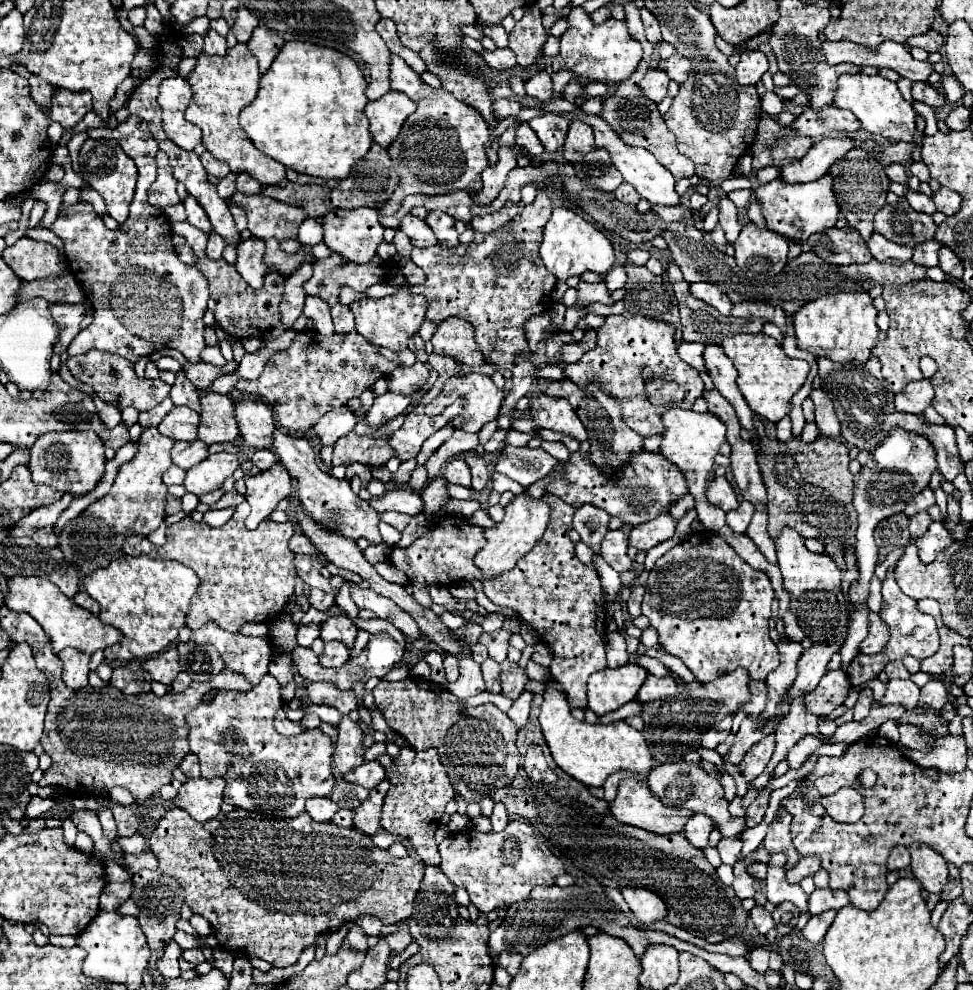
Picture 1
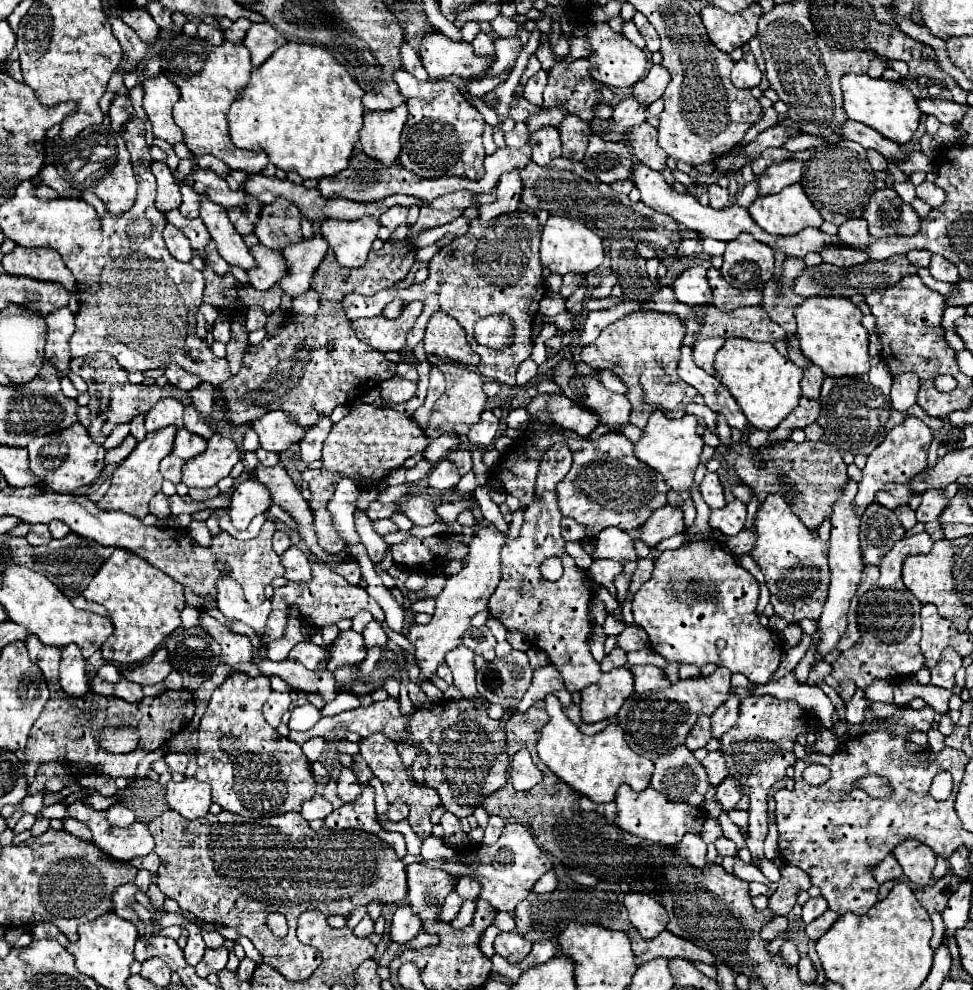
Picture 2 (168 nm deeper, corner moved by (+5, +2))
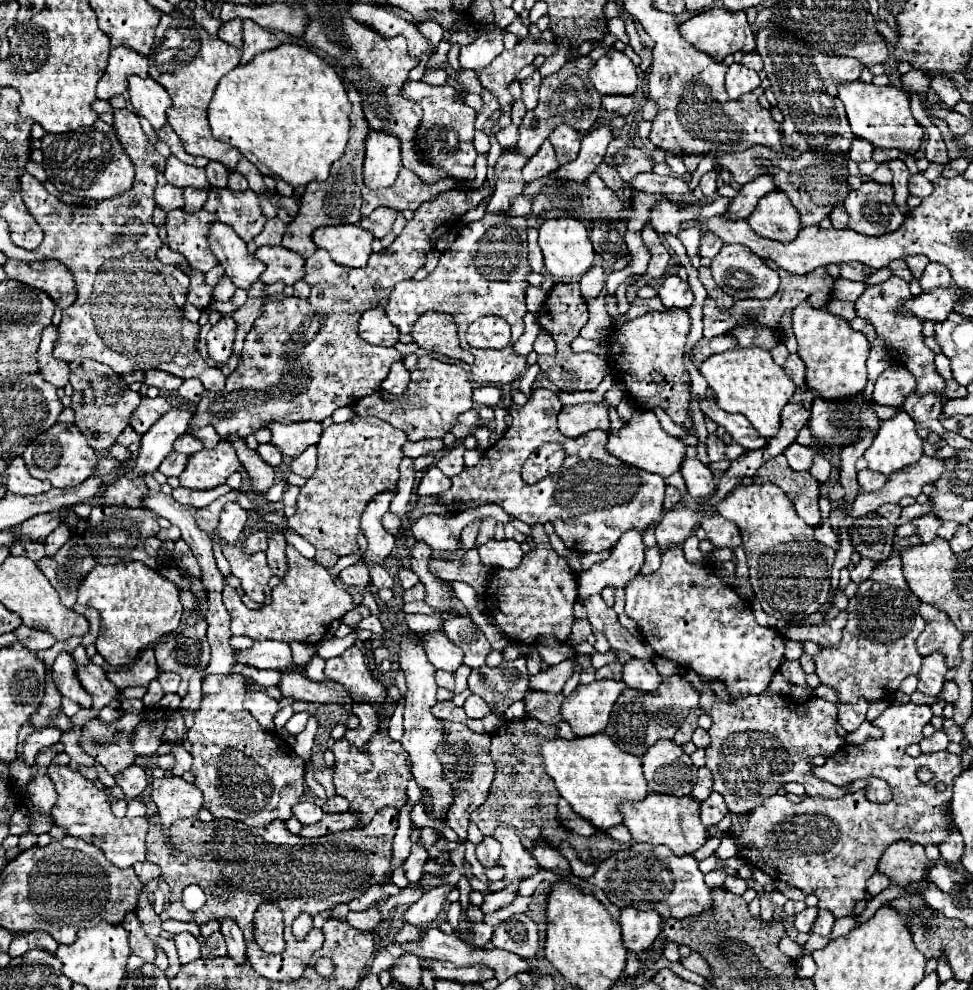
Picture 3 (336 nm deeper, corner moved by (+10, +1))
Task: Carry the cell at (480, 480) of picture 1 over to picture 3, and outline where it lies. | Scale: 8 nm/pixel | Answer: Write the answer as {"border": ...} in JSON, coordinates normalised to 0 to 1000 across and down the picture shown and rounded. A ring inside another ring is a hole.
{"border":[[[475,448],[467,451],[465,455],[460,455],[460,457],[458,457],[450,467],[448,467],[448,471],[450,471],[450,473],[452,473],[460,483],[473,479],[475,473],[477,473],[477,465],[475,465],[477,455],[479,455],[479,453],[477,453]]]}

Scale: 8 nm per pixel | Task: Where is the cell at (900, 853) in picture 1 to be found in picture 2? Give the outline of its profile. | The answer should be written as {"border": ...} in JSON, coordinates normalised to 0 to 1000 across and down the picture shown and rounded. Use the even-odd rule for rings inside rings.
{"border":[[[918,862],[914,866],[910,866],[899,878],[897,878],[897,886],[901,884],[901,890],[903,892],[910,892],[914,888],[924,888],[928,884],[926,880],[926,874],[918,868]]]}

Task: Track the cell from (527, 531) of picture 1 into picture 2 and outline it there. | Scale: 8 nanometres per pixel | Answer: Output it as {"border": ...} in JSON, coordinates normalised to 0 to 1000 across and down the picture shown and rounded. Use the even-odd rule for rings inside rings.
{"border":[[[494,530],[490,538],[484,542],[482,548],[482,567],[480,571],[470,579],[459,583],[459,591],[449,607],[449,615],[445,619],[443,629],[439,631],[424,631],[420,635],[420,647],[427,654],[427,664],[433,676],[433,686],[441,686],[443,680],[457,668],[457,662],[466,658],[466,654],[474,652],[474,645],[478,637],[484,633],[484,623],[496,615],[501,615],[501,605],[509,597],[511,589],[515,587],[515,555],[523,546],[521,538],[513,536],[507,530]]]}

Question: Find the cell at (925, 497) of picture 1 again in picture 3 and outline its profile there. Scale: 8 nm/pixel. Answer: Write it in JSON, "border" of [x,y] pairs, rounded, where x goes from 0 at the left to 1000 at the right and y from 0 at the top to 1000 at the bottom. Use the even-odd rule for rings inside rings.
{"border":[[[884,475],[882,477],[882,489],[890,495],[890,497],[898,497],[904,495],[911,487],[911,481],[904,481],[904,477],[896,477],[896,475]]]}

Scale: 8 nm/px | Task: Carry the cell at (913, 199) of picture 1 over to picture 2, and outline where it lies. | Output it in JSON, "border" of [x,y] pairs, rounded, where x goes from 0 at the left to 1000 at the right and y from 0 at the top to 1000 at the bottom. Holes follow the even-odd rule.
{"border":[[[932,183],[932,185],[918,185],[918,191],[924,195],[924,199],[928,201],[928,205],[936,205],[942,197],[940,197],[940,189],[938,189],[938,185],[936,183]]]}

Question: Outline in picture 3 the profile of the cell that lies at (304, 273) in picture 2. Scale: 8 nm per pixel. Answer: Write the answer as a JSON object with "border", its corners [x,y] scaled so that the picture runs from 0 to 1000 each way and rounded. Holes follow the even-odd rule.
{"border":[[[358,85],[356,87],[358,93],[358,101],[362,105],[362,113],[360,113],[360,141],[356,145],[354,158],[349,158],[349,162],[345,162],[345,166],[341,166],[339,170],[339,178],[333,184],[319,184],[314,188],[314,194],[308,200],[308,210],[306,216],[302,218],[300,226],[296,226],[294,236],[290,240],[290,248],[306,255],[310,259],[321,259],[325,255],[325,246],[321,244],[321,234],[329,228],[339,226],[349,226],[349,222],[358,222],[362,226],[370,224],[370,208],[372,208],[372,164],[374,164],[374,141],[378,139],[378,123],[374,121],[374,111],[372,111],[372,101],[370,95],[366,93],[366,87]]]}

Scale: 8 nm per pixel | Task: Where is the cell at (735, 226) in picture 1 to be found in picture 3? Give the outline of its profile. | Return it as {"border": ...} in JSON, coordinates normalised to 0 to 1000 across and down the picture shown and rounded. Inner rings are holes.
{"border":[[[730,172],[719,180],[719,192],[724,194],[726,200],[734,200],[736,198],[736,180],[738,180],[736,172]]]}

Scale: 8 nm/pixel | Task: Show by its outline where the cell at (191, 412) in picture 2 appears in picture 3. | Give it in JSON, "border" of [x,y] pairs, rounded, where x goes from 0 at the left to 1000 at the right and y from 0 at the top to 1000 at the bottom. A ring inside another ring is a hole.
{"border":[[[210,430],[210,432],[203,432],[203,434],[199,434],[199,436],[195,436],[197,440],[201,440],[201,442],[206,442],[208,444],[208,448],[210,448],[210,453],[220,453],[224,446],[226,446],[226,438],[218,432],[218,430]]]}

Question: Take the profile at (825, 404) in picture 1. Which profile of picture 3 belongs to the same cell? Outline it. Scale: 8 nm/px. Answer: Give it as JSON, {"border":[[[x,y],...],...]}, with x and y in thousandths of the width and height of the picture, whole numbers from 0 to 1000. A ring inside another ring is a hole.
{"border":[[[812,358],[810,360],[810,364],[806,366],[806,376],[820,388],[820,392],[824,392],[824,394],[830,394],[830,390],[828,390],[828,386],[826,386],[826,376],[828,376],[828,370],[826,370],[826,366],[822,364],[822,360],[820,358]]]}

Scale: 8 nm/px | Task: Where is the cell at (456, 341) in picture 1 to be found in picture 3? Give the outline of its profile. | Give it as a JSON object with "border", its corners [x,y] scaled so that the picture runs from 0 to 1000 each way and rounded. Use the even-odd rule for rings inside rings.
{"border":[[[436,315],[428,323],[421,339],[432,352],[436,352],[440,356],[448,356],[448,358],[454,358],[454,360],[460,360],[460,362],[467,362],[467,364],[473,364],[479,368],[485,368],[485,364],[487,364],[487,360],[483,356],[473,352],[469,327],[467,327],[465,319],[460,319],[460,317]]]}

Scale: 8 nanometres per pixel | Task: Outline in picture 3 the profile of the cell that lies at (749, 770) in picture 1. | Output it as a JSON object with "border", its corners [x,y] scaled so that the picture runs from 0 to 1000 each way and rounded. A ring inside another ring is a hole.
{"border":[[[732,800],[728,808],[721,810],[721,822],[719,822],[719,828],[726,836],[730,834],[736,834],[744,824],[748,822],[748,816],[744,812],[744,806],[740,806],[738,800]]]}

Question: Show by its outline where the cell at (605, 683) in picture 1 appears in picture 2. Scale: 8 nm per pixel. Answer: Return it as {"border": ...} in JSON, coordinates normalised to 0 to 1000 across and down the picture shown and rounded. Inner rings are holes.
{"border":[[[634,674],[620,680],[614,690],[597,698],[597,722],[601,730],[614,730],[634,722],[640,708],[651,700],[651,680],[646,674]]]}

